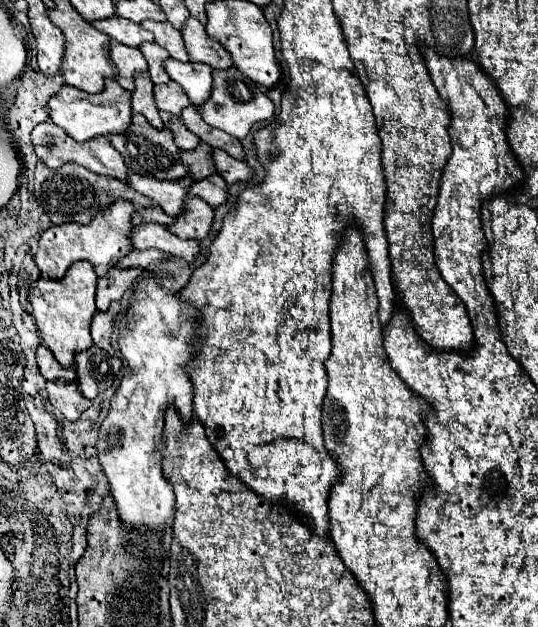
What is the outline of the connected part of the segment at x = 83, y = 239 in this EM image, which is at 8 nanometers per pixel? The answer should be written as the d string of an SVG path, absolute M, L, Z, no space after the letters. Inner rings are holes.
M129 201L113 203L113 207L107 207L101 211L101 215L95 215L89 225L75 225L75 223L65 223L65 225L53 225L49 227L41 239L39 239L39 249L35 253L35 263L41 271L41 277L49 279L61 279L65 271L75 263L75 261L89 261L95 267L95 273L107 275L111 267L115 267L129 251L133 251L131 243L131 231L133 231L133 219L135 207Z

